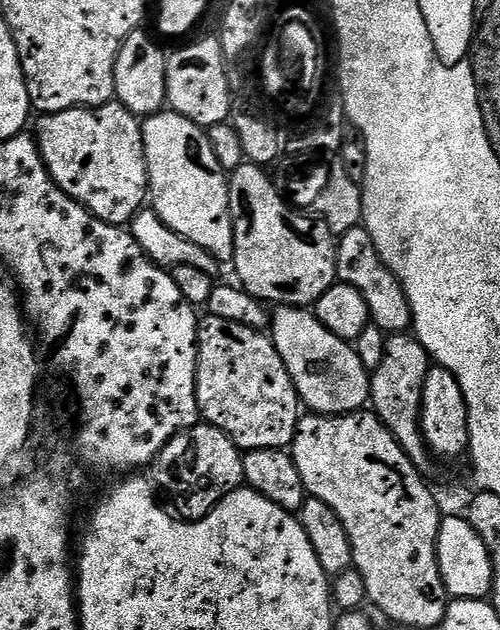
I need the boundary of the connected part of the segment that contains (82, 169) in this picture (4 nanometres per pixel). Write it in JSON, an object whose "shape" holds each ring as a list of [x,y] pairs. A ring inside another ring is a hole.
{"shape":[[[111,101],[102,107],[73,107],[55,115],[43,114],[39,119],[38,152],[57,187],[98,219],[129,224],[143,210],[150,185],[139,116]]]}

